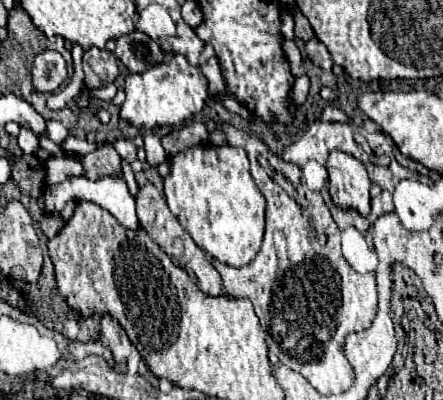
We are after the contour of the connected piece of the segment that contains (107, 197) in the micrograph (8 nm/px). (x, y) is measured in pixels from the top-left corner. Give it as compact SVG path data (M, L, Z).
M118 174L118 176L106 176L106 178L100 178L100 180L88 180L86 176L68 176L64 182L60 182L56 186L44 188L44 200L46 200L46 212L50 212L50 214L58 214L68 200L94 202L94 204L102 206L104 210L108 210L112 216L116 216L116 220L122 226L126 226L126 228L138 228L136 200L130 194L128 184L126 184L126 180L124 180L122 174Z

